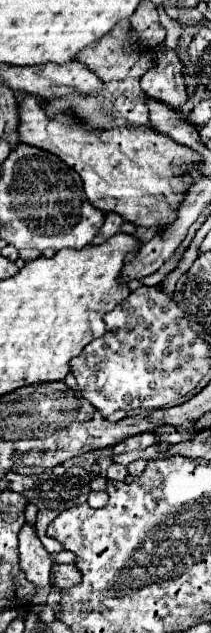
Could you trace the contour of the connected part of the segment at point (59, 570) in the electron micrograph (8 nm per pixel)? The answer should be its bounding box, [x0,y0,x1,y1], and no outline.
[52,565,80,589]

